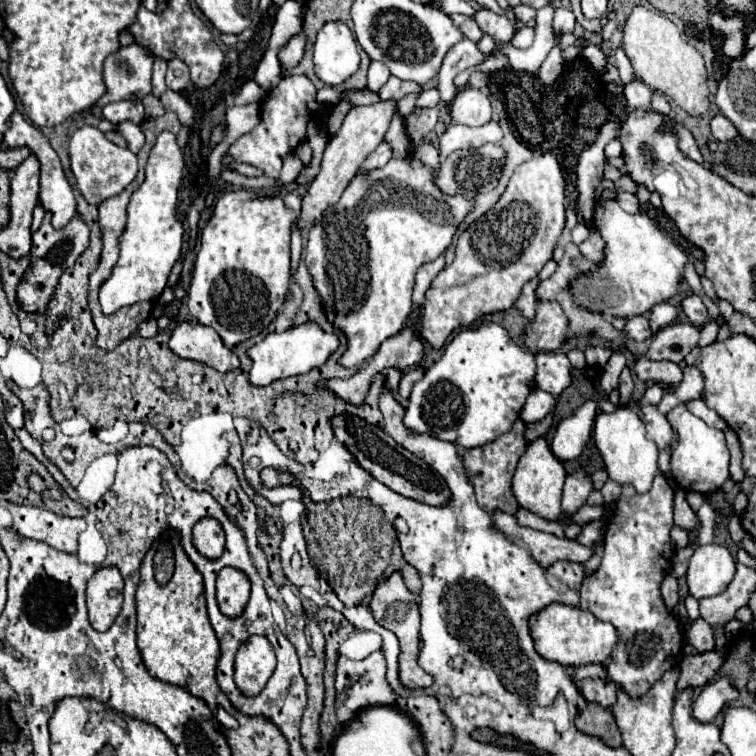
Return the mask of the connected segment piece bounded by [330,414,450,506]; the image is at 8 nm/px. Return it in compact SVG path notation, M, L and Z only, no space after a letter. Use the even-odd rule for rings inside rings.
M338 414L332 416L332 428L334 428L334 436L350 450L350 454L356 458L356 462L368 470L376 480L380 480L382 484L386 484L388 488L392 488L394 492L430 504L430 506L442 506L446 504L446 500L450 498L450 492L446 488L446 484L432 472L432 468L416 458L414 454L410 454L408 450L404 450L400 444L396 444L382 428L372 426L356 416L350 414Z

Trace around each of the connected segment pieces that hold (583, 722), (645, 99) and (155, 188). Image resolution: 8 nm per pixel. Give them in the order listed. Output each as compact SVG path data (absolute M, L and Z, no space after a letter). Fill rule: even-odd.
M586 702L584 708L578 710L576 716L576 726L590 734L590 736L598 736L602 738L608 746L620 746L622 738L620 738L620 730L616 726L614 714L610 708L602 708L600 704L590 704Z
M644 82L628 84L624 88L624 96L626 96L626 102L628 102L630 110L646 110L646 112L652 110L652 104L650 104L652 92Z
M164 130L158 134L146 164L146 180L132 194L128 204L128 224L120 242L120 258L112 276L100 288L100 304L104 314L112 314L122 306L144 300L158 300L168 276L180 258L184 224L176 216L178 190L184 172L184 152L176 144L176 134Z

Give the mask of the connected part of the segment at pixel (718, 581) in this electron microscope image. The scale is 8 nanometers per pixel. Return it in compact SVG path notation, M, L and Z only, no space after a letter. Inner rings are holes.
M718 544L698 546L690 558L686 582L694 598L708 598L724 592L736 574L732 554Z

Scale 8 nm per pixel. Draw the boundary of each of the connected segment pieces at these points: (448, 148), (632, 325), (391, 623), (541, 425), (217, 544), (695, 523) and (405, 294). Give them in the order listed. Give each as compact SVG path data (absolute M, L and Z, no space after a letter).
M490 120L478 128L452 124L440 138L440 150L442 156L448 156L456 150L476 150L488 142L500 142L500 140L502 140L502 128L496 120Z
M634 316L628 320L626 324L626 334L634 340L648 340L652 338L652 332L650 332L650 322L646 316Z
M394 572L388 580L378 584L378 588L374 590L372 600L370 600L370 610L372 610L374 618L378 620L378 624L392 630L400 640L400 648L402 648L402 652L400 652L400 680L402 680L402 684L408 688L428 688L434 682L434 678L418 666L418 652L420 652L420 648L418 648L420 646L418 600L416 600L416 594L412 594L406 588L400 572Z
M553 413L548 414L542 422L534 422L530 426L526 426L526 440L532 442L538 436L544 436L548 429L551 427L553 421Z
M206 516L194 526L194 546L206 558L218 558L224 552L224 530L218 520Z
M682 488L676 490L676 494L674 494L674 524L680 528L686 528L688 532L700 526L696 512L688 506L686 490L682 490Z
M412 154L406 160L392 158L382 168L356 174L344 190L342 198L334 206L326 208L320 222L316 222L308 232L306 266L312 274L322 304L326 304L328 316L332 304L334 326L342 328L348 338L348 350L340 360L342 366L352 368L362 364L380 348L386 338L398 334L404 328L404 322L412 310L416 270L446 252L458 224L464 220L472 206L474 202L462 196L446 196L434 184L432 170Z

